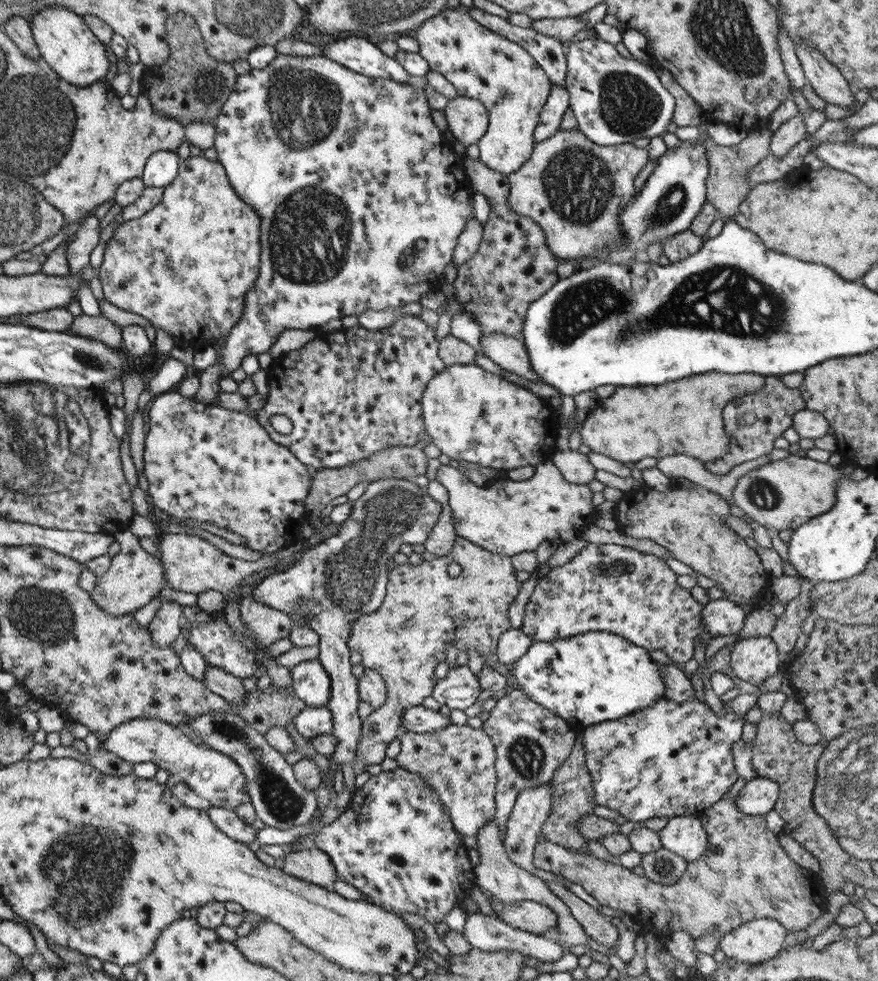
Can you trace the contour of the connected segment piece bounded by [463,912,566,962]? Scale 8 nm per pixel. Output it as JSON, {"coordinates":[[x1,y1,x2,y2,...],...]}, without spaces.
{"coordinates":[[476,912,476,914,468,914,465,918,466,924,464,924,464,935,466,941,478,950,486,952,494,951,518,951,529,957,542,960,543,962,556,962,560,960,566,950,559,942,547,940,544,935,536,935,534,933,526,932,524,930,518,930,505,924,502,919,496,916,489,916]]}

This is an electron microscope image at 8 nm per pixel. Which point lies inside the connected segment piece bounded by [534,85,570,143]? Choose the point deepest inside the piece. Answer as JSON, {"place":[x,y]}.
{"place":[551,117]}

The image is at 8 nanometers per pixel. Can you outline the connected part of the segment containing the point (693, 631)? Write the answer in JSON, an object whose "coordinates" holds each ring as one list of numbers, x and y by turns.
{"coordinates":[[588,543,570,562,551,568,546,576,537,579,525,605,525,616,520,629,533,642,552,642,587,632,611,632,646,650,663,650,683,666,693,657,696,638,705,640,714,636,701,623,704,605,692,597,690,590,683,589,676,583,677,576,666,561,656,555,616,544]]}

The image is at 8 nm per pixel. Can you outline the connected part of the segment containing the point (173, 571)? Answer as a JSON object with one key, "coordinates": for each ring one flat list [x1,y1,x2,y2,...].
{"coordinates":[[160,533,156,539,156,544,165,568,165,578,167,584,172,589,182,590,182,592,192,592,199,595,206,590,217,590,223,596,229,596,230,600,225,607,225,619,231,627,237,628,240,634,246,638,255,641,257,638,247,629,247,626,241,621,240,615,240,595,243,593,237,591,237,585,248,578,248,576,263,571,268,567,276,565,277,555,271,554,263,556,257,561,244,561,230,557,220,548,208,543,201,537,188,534,163,534]]}

